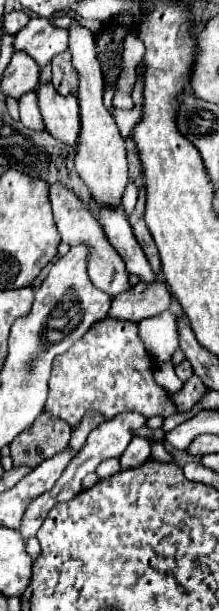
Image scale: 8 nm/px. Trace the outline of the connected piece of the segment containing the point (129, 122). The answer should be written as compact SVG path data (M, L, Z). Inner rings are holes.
M140 85L140 99L136 97L136 107L130 111L120 111L120 109L112 109L114 121L120 127L122 137L128 137L128 133L132 131L132 127L136 125L136 121L142 117L142 103L144 103L144 95L142 95L142 85Z

